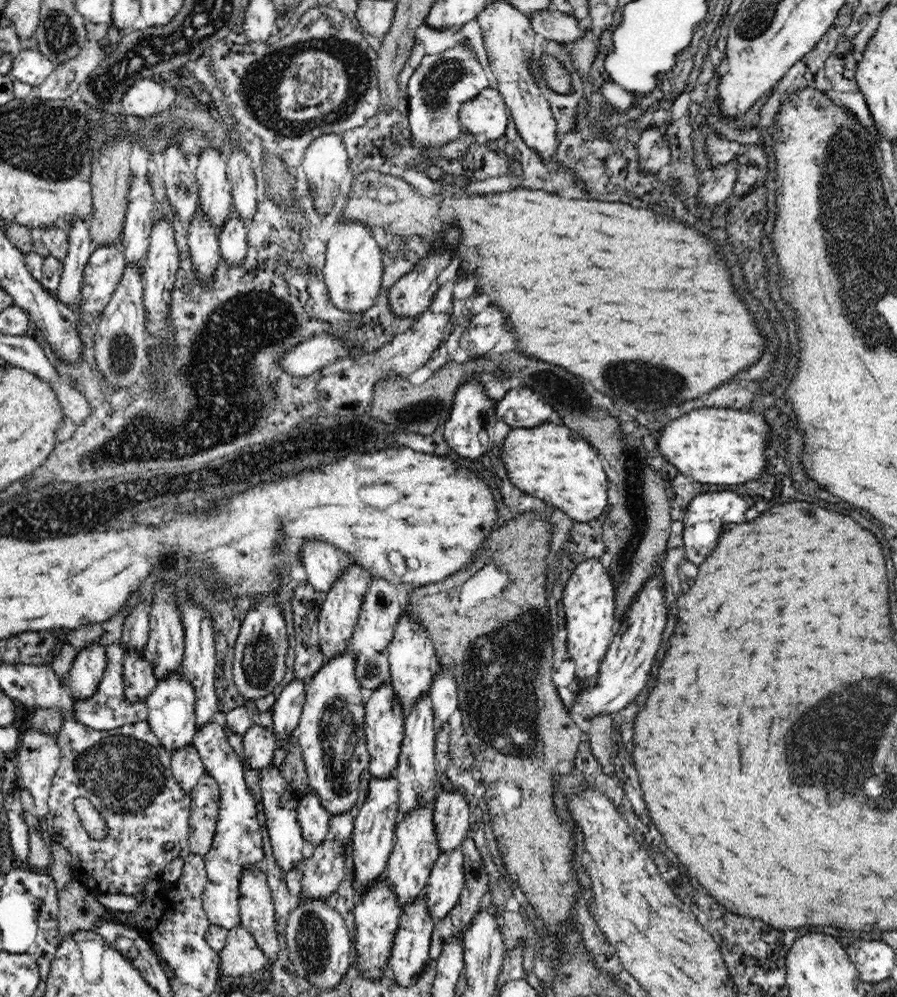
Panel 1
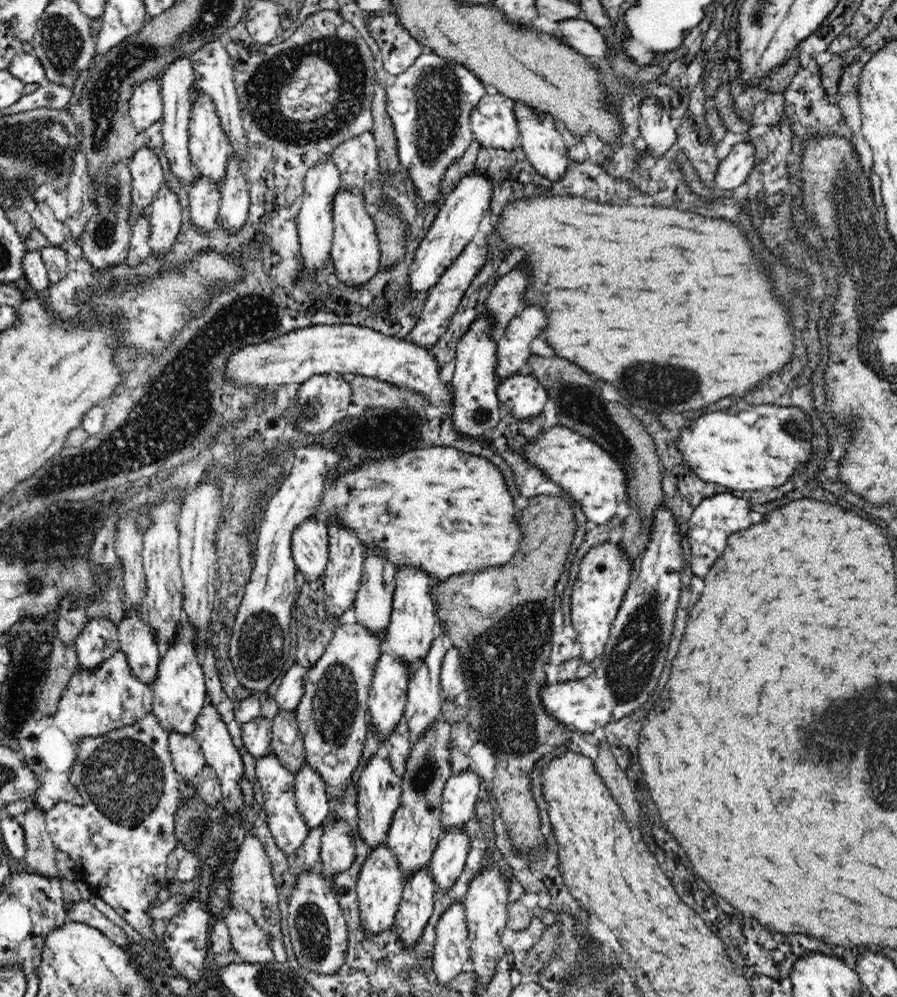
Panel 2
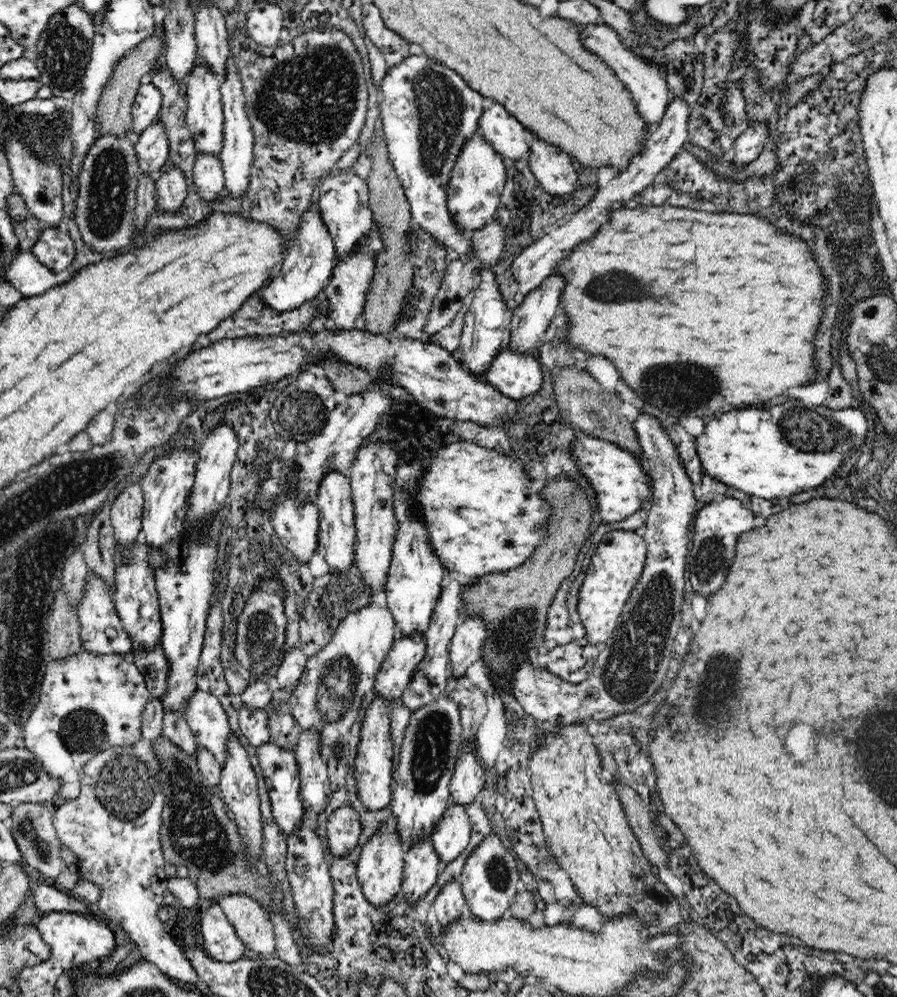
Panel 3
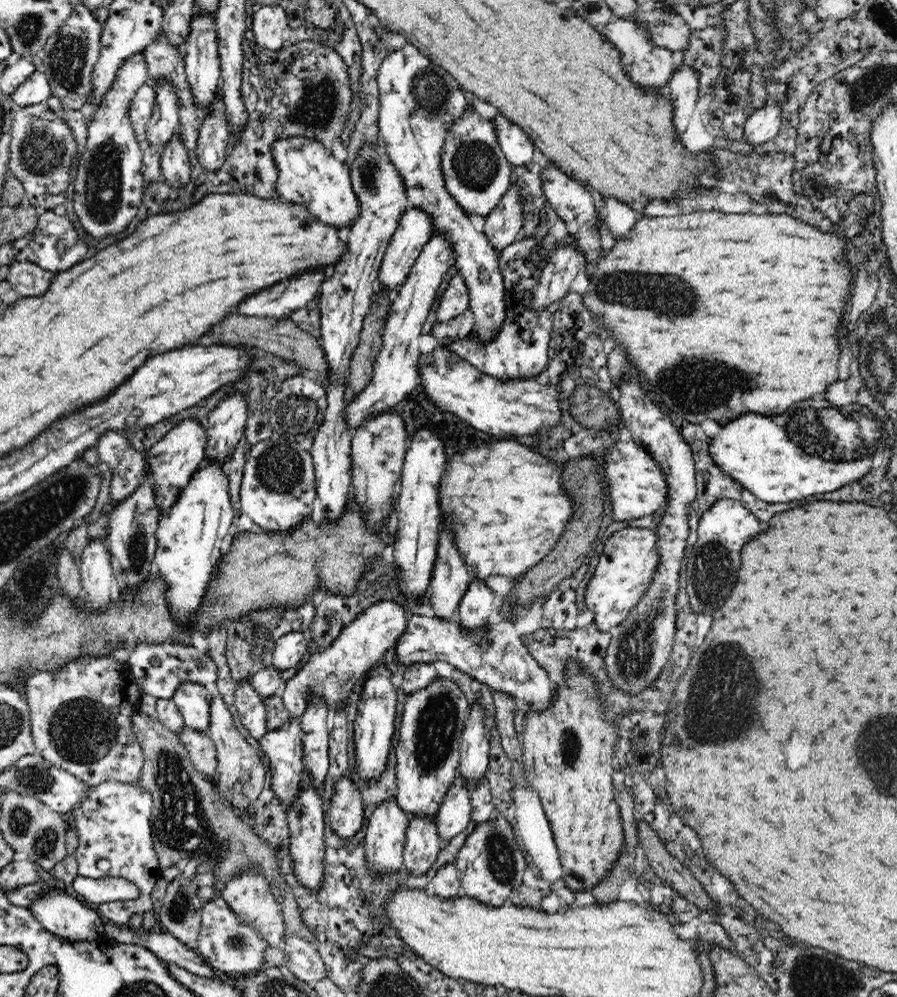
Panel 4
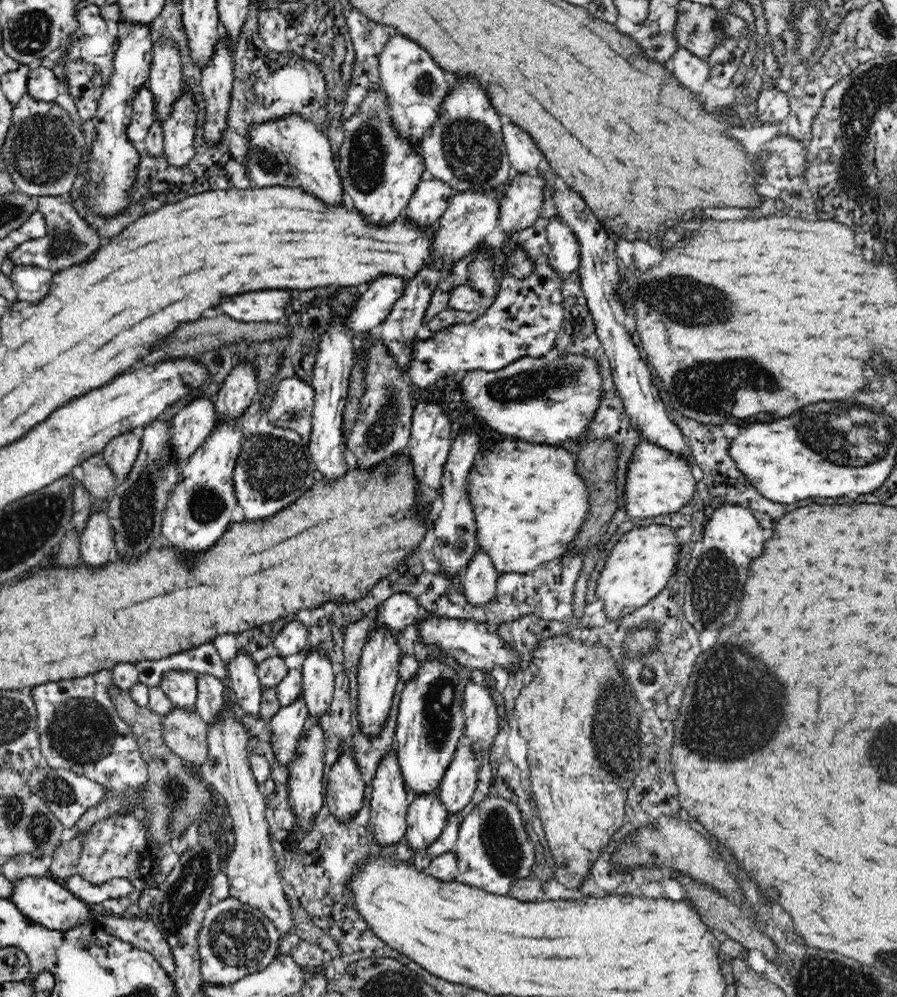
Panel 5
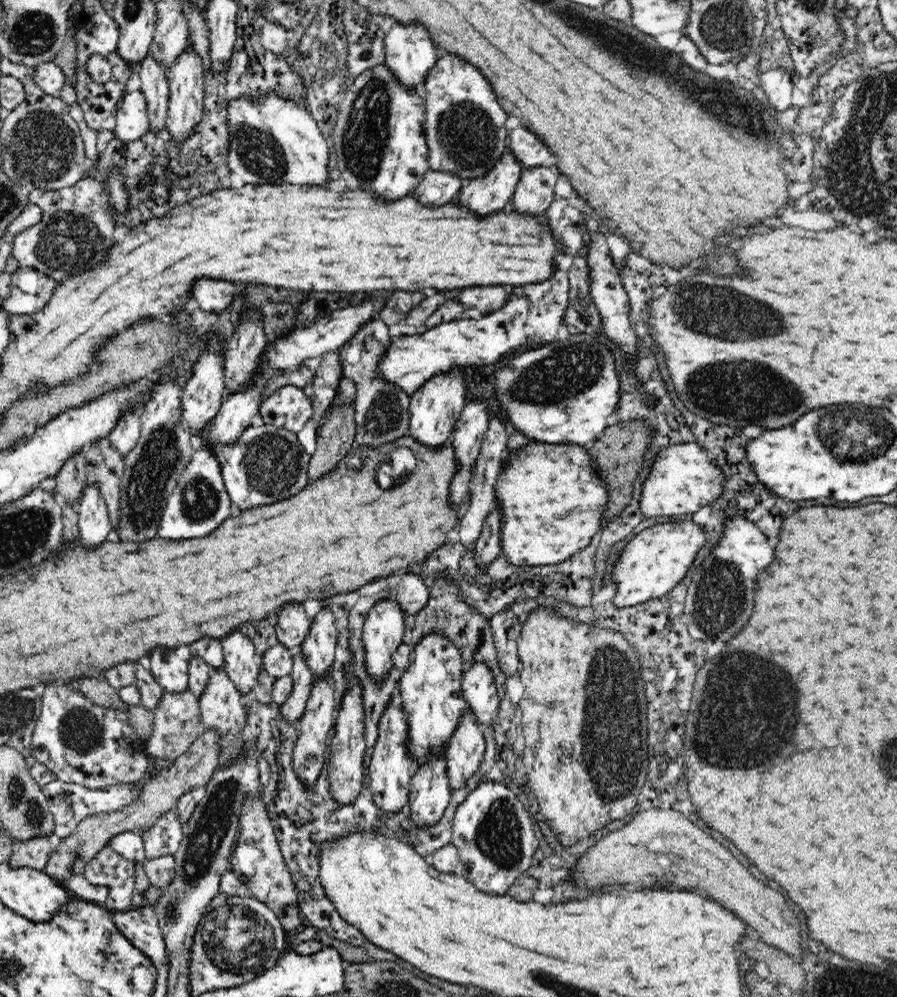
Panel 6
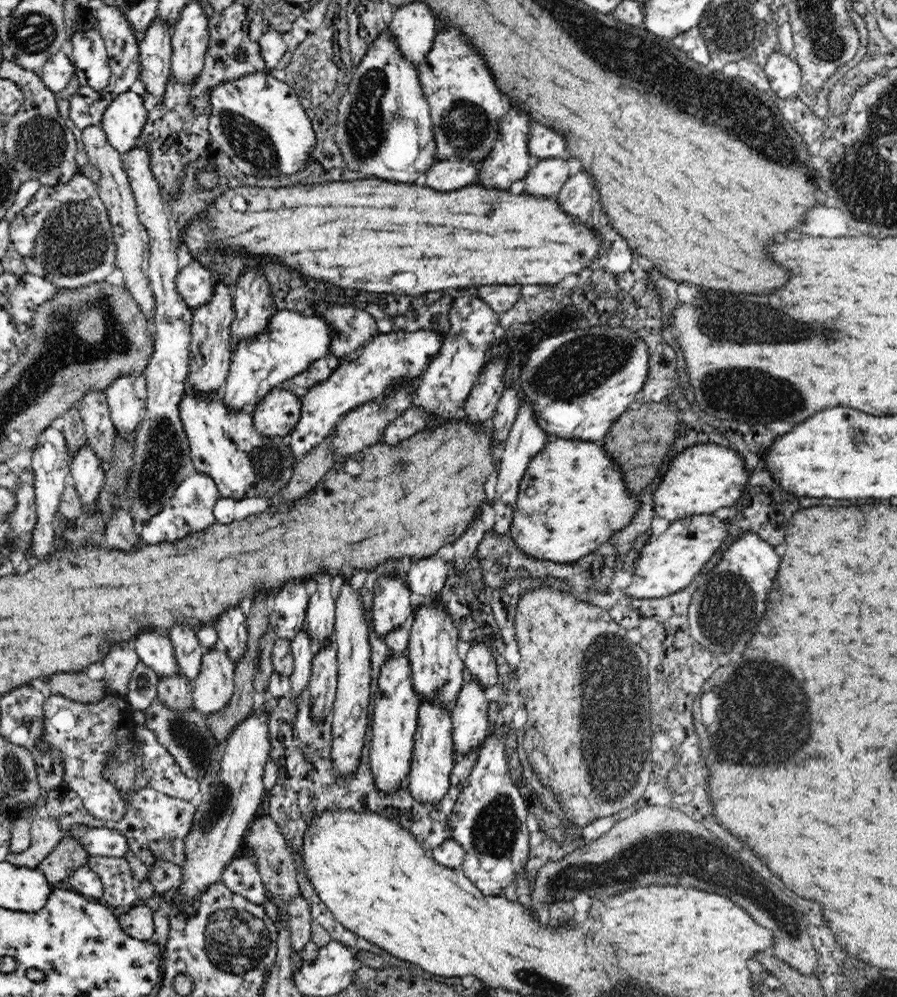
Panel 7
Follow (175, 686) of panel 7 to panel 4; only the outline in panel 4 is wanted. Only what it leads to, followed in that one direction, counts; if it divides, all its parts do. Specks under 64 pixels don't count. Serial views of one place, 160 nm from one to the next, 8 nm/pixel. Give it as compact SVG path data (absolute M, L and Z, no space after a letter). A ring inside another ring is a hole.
M186 727L177 736L186 747L195 769L209 779L214 777L217 774L217 752L209 735Z

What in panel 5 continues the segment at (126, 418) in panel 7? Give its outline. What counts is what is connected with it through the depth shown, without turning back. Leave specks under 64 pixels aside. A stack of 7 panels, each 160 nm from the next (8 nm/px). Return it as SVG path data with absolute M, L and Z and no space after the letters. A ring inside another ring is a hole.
M132 430L112 438L103 449L102 454L105 462L112 470L117 485L122 484L128 478L128 474L130 474L136 458L138 458L140 448L141 435L139 431Z

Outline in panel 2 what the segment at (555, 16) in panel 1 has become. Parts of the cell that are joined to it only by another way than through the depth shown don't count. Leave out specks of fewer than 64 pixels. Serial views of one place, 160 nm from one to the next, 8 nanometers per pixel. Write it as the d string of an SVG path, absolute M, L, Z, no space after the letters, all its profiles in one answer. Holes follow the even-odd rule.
M570 18L557 22L560 24L562 36L568 40L572 48L576 48L580 54L588 54L594 58L602 58L608 52L606 40L602 32L594 23L588 22L584 18Z

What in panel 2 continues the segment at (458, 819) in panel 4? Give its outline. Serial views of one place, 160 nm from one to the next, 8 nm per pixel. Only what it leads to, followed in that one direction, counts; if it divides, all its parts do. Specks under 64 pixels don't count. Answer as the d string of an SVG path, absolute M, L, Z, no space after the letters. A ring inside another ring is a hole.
M463 828L442 833L428 868L434 879L435 893L445 893L463 871L470 850L470 839Z

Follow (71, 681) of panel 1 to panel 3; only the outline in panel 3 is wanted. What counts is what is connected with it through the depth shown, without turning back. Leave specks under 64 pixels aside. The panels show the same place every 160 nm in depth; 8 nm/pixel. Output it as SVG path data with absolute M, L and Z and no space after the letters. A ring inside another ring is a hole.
M94 573L87 576L84 596L77 606L77 614L80 621L80 639L82 650L96 654L126 654L132 652L132 642L118 613L115 603L112 602L111 589L102 577Z

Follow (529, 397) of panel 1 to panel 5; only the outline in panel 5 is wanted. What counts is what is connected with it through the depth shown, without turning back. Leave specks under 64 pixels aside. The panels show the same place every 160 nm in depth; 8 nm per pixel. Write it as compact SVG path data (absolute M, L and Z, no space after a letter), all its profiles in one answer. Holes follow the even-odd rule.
M538 220L536 224L525 228L524 230L510 234L505 238L502 244L501 259L516 246L522 245L526 251L528 260L532 260L534 264L534 272L528 278L514 278L505 268L503 270L503 277L501 285L494 302L484 312L484 314L469 322L468 324L455 324L448 328L443 328L432 334L426 340L418 340L414 345L411 361L407 364L406 379L409 383L418 386L418 388L428 388L434 384L438 378L446 377L463 370L468 372L470 370L485 370L486 372L494 372L502 370L511 362L517 361L525 356L534 358L544 357L550 349L554 347L556 336L559 330L563 327L566 317L564 316L564 299L562 296L563 279L562 275L554 269L550 269L549 254L550 247L547 239L547 232L544 229L546 222Z

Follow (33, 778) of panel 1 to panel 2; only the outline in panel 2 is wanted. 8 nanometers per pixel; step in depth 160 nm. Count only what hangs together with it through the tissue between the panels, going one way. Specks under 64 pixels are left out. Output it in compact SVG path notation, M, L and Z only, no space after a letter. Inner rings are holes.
M122 650L114 652L110 658L93 669L79 668L74 672L58 701L55 713L53 715L37 715L36 718L24 724L24 727L20 730L20 735L17 736L26 765L32 769L34 775L38 777L38 781L40 781L40 786L38 786L34 799L31 801L32 805L38 806L43 811L50 810L56 802L68 802L82 806L85 803L84 799L69 779L70 770L72 770L74 760L79 753L80 742L84 738L108 736L114 730L133 726L152 711L153 700L152 686L148 683L142 683L132 673L126 653Z

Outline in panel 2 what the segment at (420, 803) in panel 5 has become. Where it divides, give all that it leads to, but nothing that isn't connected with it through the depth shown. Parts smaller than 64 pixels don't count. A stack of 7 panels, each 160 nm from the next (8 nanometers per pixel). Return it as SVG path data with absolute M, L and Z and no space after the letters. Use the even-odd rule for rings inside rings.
M426 865L420 870L414 871L406 878L403 895L397 913L395 914L397 933L401 937L401 940L404 940L408 946L420 942L420 938L424 934L424 927L428 926L428 922L430 922L429 918L432 916L434 903L434 879L430 874L428 865Z

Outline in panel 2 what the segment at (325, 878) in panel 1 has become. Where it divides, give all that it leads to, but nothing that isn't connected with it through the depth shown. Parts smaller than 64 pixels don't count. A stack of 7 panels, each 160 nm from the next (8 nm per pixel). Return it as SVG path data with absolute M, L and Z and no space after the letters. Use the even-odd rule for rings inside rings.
M336 817L333 824L324 828L320 858L316 866L322 877L330 879L332 875L351 867L355 859L354 834L344 818Z

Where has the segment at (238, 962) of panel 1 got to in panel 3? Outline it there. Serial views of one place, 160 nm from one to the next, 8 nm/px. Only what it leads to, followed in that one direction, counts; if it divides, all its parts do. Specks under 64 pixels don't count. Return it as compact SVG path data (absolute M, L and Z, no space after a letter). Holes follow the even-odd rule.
M238 893L222 896L217 901L248 950L261 956L275 952L274 927L257 900Z

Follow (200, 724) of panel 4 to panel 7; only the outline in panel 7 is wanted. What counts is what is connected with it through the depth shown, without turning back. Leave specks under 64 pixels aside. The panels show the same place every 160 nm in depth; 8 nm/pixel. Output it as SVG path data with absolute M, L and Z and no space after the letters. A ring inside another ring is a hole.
M144 629L134 639L140 662L152 667L160 678L179 672L177 658L169 635L160 629Z

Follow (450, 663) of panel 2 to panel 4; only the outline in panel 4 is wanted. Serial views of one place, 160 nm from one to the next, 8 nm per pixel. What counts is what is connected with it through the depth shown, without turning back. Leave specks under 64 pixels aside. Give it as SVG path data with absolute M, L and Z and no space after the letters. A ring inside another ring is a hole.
M475 577L459 602L460 627L472 632L472 635L476 629L483 629L491 618L494 598L496 596L485 582Z

